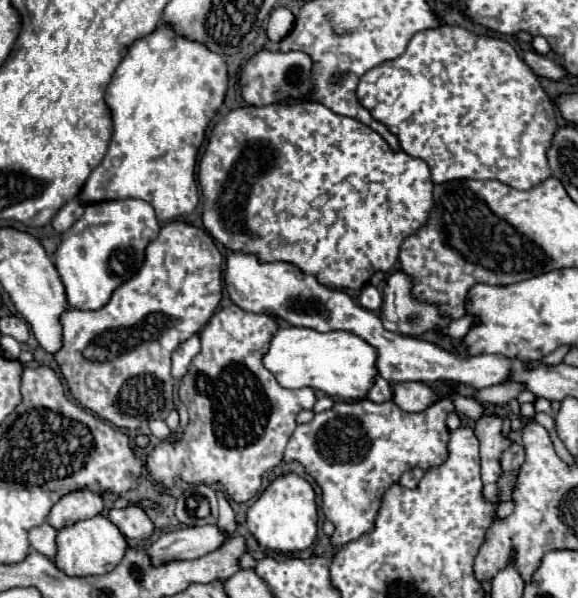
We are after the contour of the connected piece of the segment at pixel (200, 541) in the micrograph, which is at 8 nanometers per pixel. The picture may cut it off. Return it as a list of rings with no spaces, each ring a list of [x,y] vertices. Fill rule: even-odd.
[[[219,525],[187,527],[173,533],[163,533],[155,543],[147,547],[153,563],[165,563],[173,559],[197,559],[219,549],[227,539],[227,533]]]

